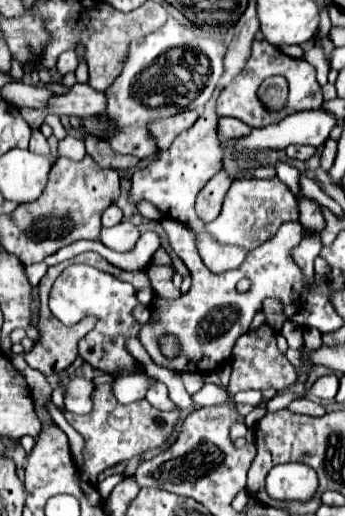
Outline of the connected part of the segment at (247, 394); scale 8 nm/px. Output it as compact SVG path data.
M243 391L235 395L235 403L247 403L247 405L257 405L261 401L261 391Z

